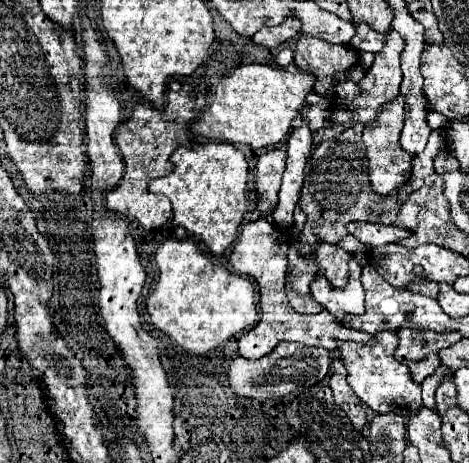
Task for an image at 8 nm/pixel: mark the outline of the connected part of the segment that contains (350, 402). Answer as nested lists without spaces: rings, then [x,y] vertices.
[[[339,359],[333,361],[333,375],[329,379],[329,387],[333,391],[335,403],[347,413],[347,417],[351,419],[355,429],[363,429],[367,425],[367,413],[359,411],[361,403],[359,397],[355,395],[355,391],[351,391],[351,385],[347,383],[347,375],[345,375],[345,367]]]

